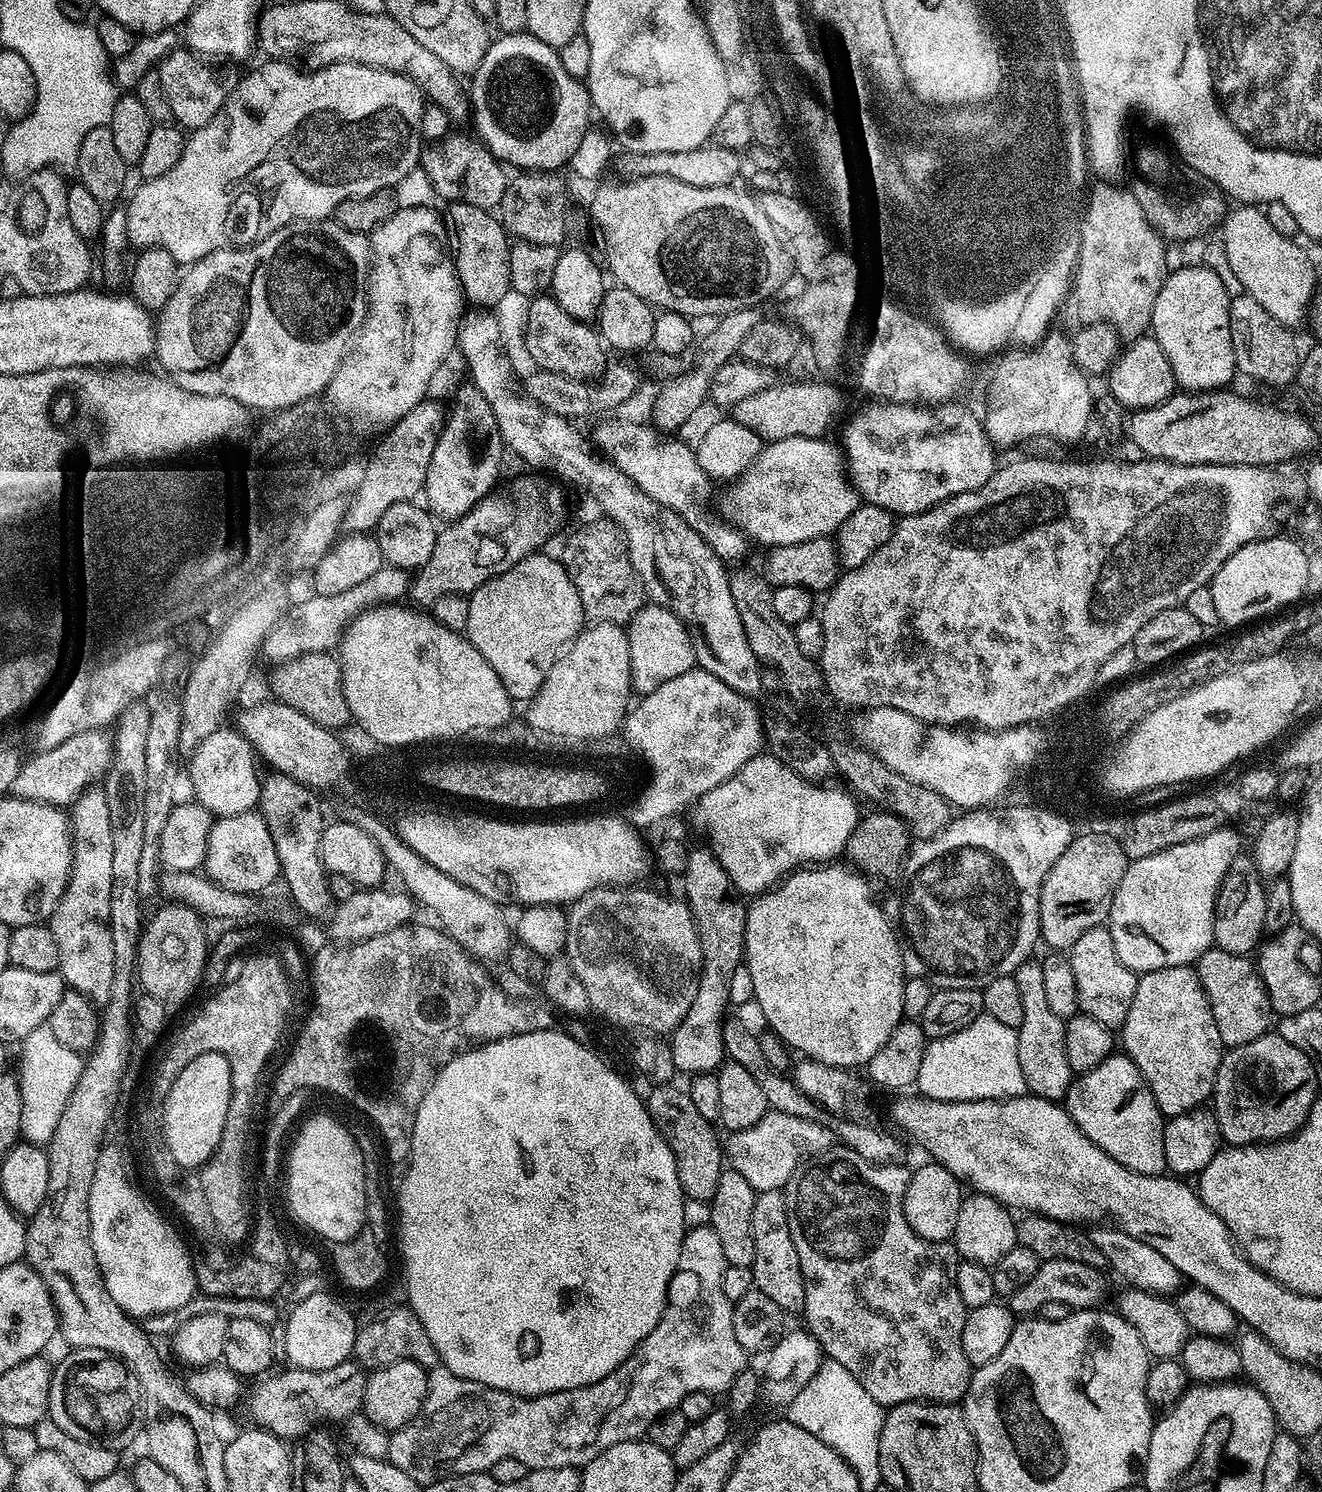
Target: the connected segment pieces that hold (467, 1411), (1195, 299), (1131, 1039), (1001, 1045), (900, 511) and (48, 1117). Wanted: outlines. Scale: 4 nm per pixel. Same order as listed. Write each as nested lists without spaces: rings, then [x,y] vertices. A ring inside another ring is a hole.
[[[710,1226],[689,1227],[684,1234],[680,1261],[672,1275],[668,1303],[664,1305],[658,1326],[650,1330],[648,1337],[621,1368],[615,1368],[591,1388],[562,1390],[541,1396],[515,1396],[513,1392],[503,1392],[467,1380],[449,1368],[436,1366],[428,1372],[428,1395],[432,1400],[428,1397],[424,1400],[428,1406],[426,1416],[428,1420],[434,1420],[430,1424],[464,1424],[464,1428],[456,1428],[456,1432],[464,1432],[464,1436],[456,1436],[456,1440],[464,1440],[464,1452],[460,1459],[464,1473],[485,1471],[486,1465],[490,1466],[502,1458],[518,1458],[518,1462],[530,1470],[583,1466],[598,1458],[598,1454],[610,1450],[610,1446],[641,1439],[654,1418],[669,1412],[671,1408],[680,1408],[687,1396],[695,1392],[727,1393],[735,1385],[736,1375],[745,1371],[746,1353],[742,1346],[738,1346],[738,1338],[734,1338],[733,1301],[728,1300],[722,1291],[725,1267],[722,1242],[718,1242],[715,1230]],[[448,1404],[464,1404],[464,1408],[448,1408]],[[480,1432],[484,1432],[484,1444],[488,1444],[485,1456],[480,1453]]]
[[[1203,266],[1169,271],[1162,290],[1158,290],[1158,302],[1154,302],[1151,335],[1162,338],[1163,346],[1180,346],[1180,354],[1186,352],[1186,364],[1190,366],[1192,392],[1215,392],[1223,389],[1237,375],[1234,346],[1230,338],[1231,299],[1214,270]]]
[[[1174,966],[1143,973],[1137,979],[1134,1002],[1130,1002],[1130,1014],[1126,1014],[1122,1035],[1123,1051],[1144,1075],[1144,1080],[1154,1094],[1154,1102],[1164,1117],[1171,1118],[1192,1112],[1205,1102],[1211,1101],[1218,1066],[1226,1049],[1218,1034],[1218,1026],[1214,1022],[1214,1014],[1204,992],[1204,984],[1200,981],[1195,967]]]
[[[983,1015],[974,1022],[970,1022],[970,1026],[966,1026],[966,1030],[958,1030],[958,1034],[950,1034],[946,1038],[929,1040],[926,1054],[922,1054],[922,1067],[918,1069],[915,1087],[918,1089],[919,1095],[928,1096],[931,1100],[1008,1100],[1012,1096],[1025,1095],[1028,1092],[1028,1087],[1026,1086],[1026,1078],[1022,1078],[1022,1066],[1018,1066],[1016,1029],[1010,1026],[1002,1026],[1002,1022],[994,1022],[994,1018]]]
[[[872,403],[876,404],[858,409],[849,418],[842,443],[848,478],[863,503],[878,506],[896,518],[913,516],[958,494],[978,490],[992,477],[998,464],[997,453],[983,423],[978,422],[978,416],[970,409],[944,409],[944,406],[917,406],[915,403]]]
[[[42,1027],[34,1030],[22,1041],[20,1052],[20,1072],[18,1071],[18,1083],[22,1094],[22,1122],[20,1123],[20,1135],[29,1144],[46,1146],[54,1138],[54,1130],[58,1130],[58,1118],[62,1118],[62,1110],[66,1110],[66,1102],[74,1090],[74,1086],[80,1077],[80,1071],[84,1069],[84,1060],[81,1053],[70,1050],[54,1038],[49,1028]]]

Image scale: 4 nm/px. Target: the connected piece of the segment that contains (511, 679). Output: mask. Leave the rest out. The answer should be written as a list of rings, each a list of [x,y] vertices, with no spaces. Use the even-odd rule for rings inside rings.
[[[537,552],[535,554],[529,555],[527,558],[522,559],[515,566],[498,575],[483,585],[480,585],[470,596],[468,608],[469,608],[469,619],[467,620],[466,634],[471,641],[472,645],[482,654],[488,662],[490,662],[495,673],[498,674],[500,680],[509,686],[515,685],[514,682],[522,684],[527,680],[528,683],[535,685],[536,683],[542,683],[545,680],[549,670],[551,670],[553,664],[555,664],[556,659],[560,656],[563,648],[571,643],[572,640],[576,638],[583,629],[586,617],[584,615],[583,606],[581,604],[580,594],[578,594],[577,586],[571,579],[568,569],[560,561],[554,560],[550,556],[546,556],[544,552]]]

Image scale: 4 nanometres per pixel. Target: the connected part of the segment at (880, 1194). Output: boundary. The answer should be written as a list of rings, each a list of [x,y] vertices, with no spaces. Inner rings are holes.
[[[843,1146],[827,1148],[818,1155],[805,1159],[794,1170],[794,1174],[788,1179],[782,1191],[786,1198],[786,1214],[790,1218],[790,1238],[794,1238],[794,1250],[798,1250],[798,1262],[802,1266],[804,1285],[806,1286],[806,1298],[802,1319],[805,1320],[807,1331],[820,1344],[820,1351],[827,1359],[834,1362],[842,1362],[858,1382],[862,1382],[862,1390],[874,1398],[881,1406],[893,1404],[905,1404],[911,1400],[919,1400],[930,1404],[956,1404],[963,1401],[968,1392],[974,1371],[972,1364],[962,1351],[962,1326],[966,1322],[968,1312],[958,1294],[956,1285],[955,1267],[958,1263],[955,1244],[943,1240],[942,1242],[930,1242],[914,1230],[906,1222],[904,1213],[904,1195],[906,1186],[910,1182],[912,1172],[904,1164],[894,1166],[878,1166],[866,1162],[854,1150]]]

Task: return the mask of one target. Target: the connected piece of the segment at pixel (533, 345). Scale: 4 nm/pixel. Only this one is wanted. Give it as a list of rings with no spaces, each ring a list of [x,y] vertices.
[[[541,294],[532,298],[526,327],[526,350],[533,358],[533,365],[540,370],[568,376],[573,381],[598,375],[600,368],[596,360],[603,358],[606,348],[598,339],[597,329],[588,327],[592,326],[566,314],[551,295]]]

